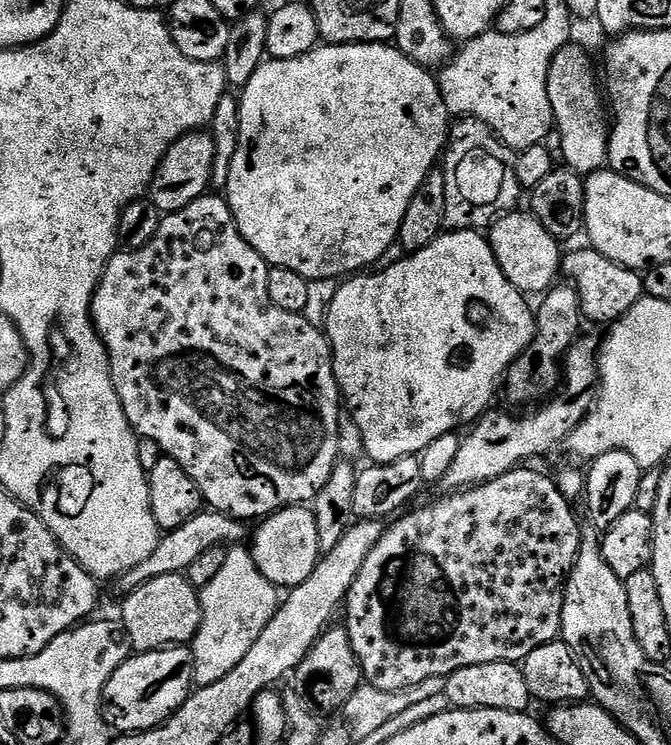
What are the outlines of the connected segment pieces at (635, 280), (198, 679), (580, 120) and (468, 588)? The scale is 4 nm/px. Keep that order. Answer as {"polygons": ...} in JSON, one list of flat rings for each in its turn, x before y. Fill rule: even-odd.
{"polygons":[[[591,246,576,248,569,256,567,253,562,260,562,272,565,277,568,275,567,283,575,288,578,294,583,319,585,321,593,320,596,324,604,324,603,326,611,326,617,320,621,320,646,295,644,290,644,277,637,269,622,266,618,262,606,258,601,252,596,251]],[[244,546,228,548,226,566,210,582,207,591,212,592,212,608,216,612,228,612,228,636,207,636,201,634,191,641,192,665,196,668,195,683,200,686,214,684,218,678,226,678,242,658,246,658,246,650,258,642,258,634,266,630,270,618,274,618,277,607,282,599,276,585,271,584,258,570,251,551]],[[569,42,553,56,549,66,549,100,553,108,554,128,562,136,563,163,579,176,589,177,608,164,609,125,604,124,606,104,602,92,596,89,592,60,576,45]],[[532,466,514,468,484,484,444,494,448,496,434,501,433,504,424,504,421,508,413,507,385,527,374,550,366,554,362,570,358,570,358,576,350,586,346,601,346,627,350,634,350,646,354,646,354,654,358,658,360,669,364,671,364,680,367,683,378,690,402,690,405,686,415,686,426,678,453,676,458,670,466,670,466,666,482,666,490,662,520,664,527,656,534,654,538,646,548,644,561,635,564,589,579,553,581,523,576,520,570,500,560,493,557,481,551,475,548,477,546,473,535,472,528,467]]]}

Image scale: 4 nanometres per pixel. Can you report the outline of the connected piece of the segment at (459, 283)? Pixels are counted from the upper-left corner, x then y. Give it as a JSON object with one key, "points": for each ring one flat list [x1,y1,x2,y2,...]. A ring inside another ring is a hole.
{"points":[[445,231,426,250,418,250,405,254,394,266,381,267,379,270,369,271,367,274,356,274,345,279,337,287,334,302,328,304,326,317,326,335,328,345,332,348,332,365,336,375,336,387,352,413,354,422,358,422,358,430,362,430,364,456,374,464,389,464,398,458,419,456,434,442,434,438,442,438,442,434,450,434,460,430,460,427,471,426,493,407,492,395,496,392,496,383,505,379,508,368,517,358,524,355,525,350,536,335,536,318,533,305,528,305,525,293,512,285,502,274,492,253,491,243,484,240,479,231,453,232]]}

